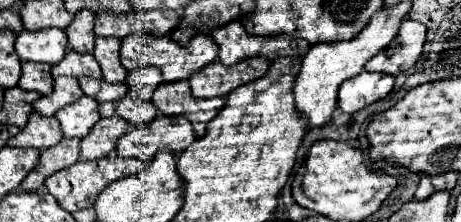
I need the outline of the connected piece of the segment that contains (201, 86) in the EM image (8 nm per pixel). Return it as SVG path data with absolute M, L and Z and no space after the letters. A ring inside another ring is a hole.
M244 60L232 68L224 68L220 62L208 64L204 72L196 72L190 78L190 88L194 98L214 98L228 96L234 88L248 84L250 80L262 78L270 70L268 60ZM252 62L260 62L260 68Z

